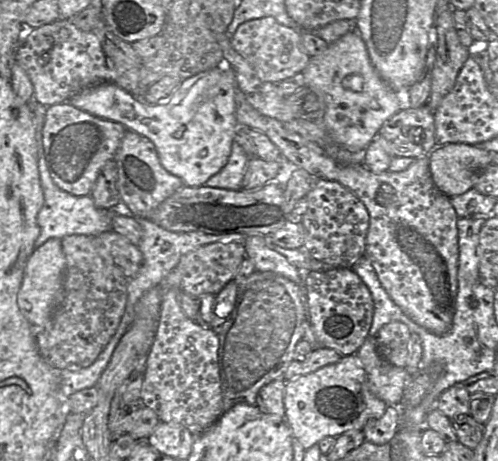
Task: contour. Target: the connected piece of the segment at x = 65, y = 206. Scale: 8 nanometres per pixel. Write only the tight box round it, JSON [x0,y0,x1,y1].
[33,99,115,249]

